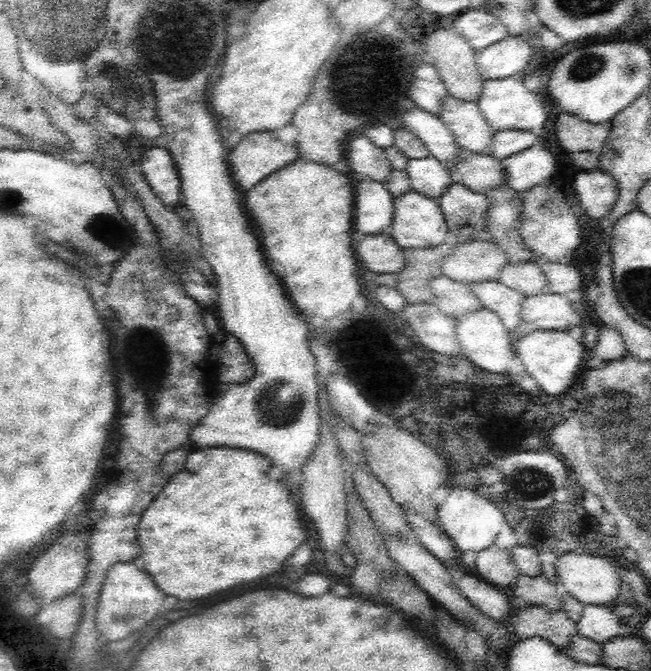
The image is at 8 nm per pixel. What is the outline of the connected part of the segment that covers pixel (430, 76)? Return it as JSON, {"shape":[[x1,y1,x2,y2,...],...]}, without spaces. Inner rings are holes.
{"shape":[[430,64,418,66,414,72,412,84,410,84,410,94,408,94,414,106,422,108,428,114,438,116,442,110,442,104,450,100,450,92,446,88,446,82,442,80,438,68]]}

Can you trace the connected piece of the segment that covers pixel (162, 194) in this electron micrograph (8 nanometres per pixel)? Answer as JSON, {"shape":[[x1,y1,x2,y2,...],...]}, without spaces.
{"shape":[[152,148,146,152,140,164,144,180,152,186,164,206,176,206,178,196,182,194,182,180,178,168,172,160,172,154,164,148]]}

